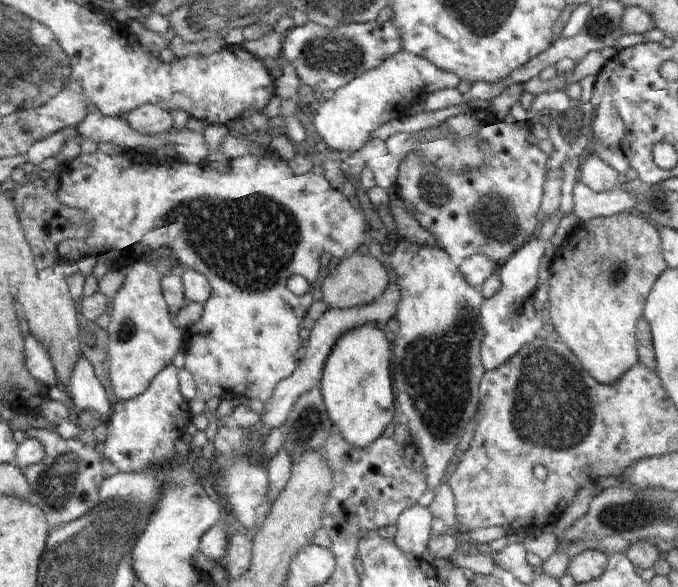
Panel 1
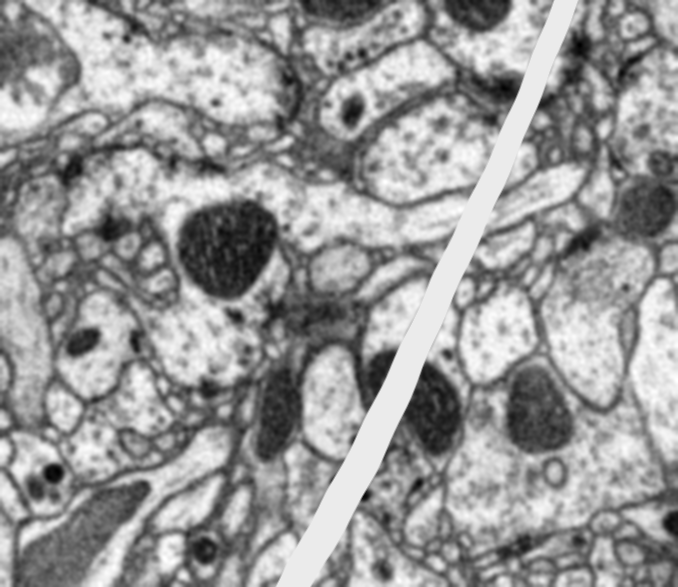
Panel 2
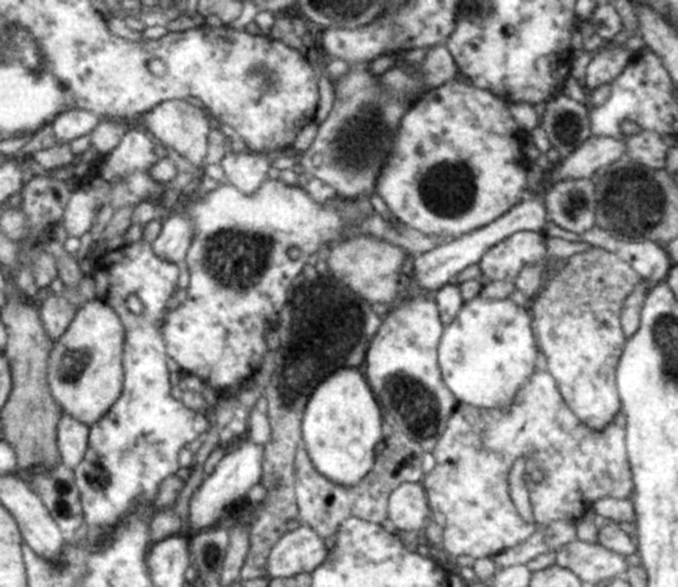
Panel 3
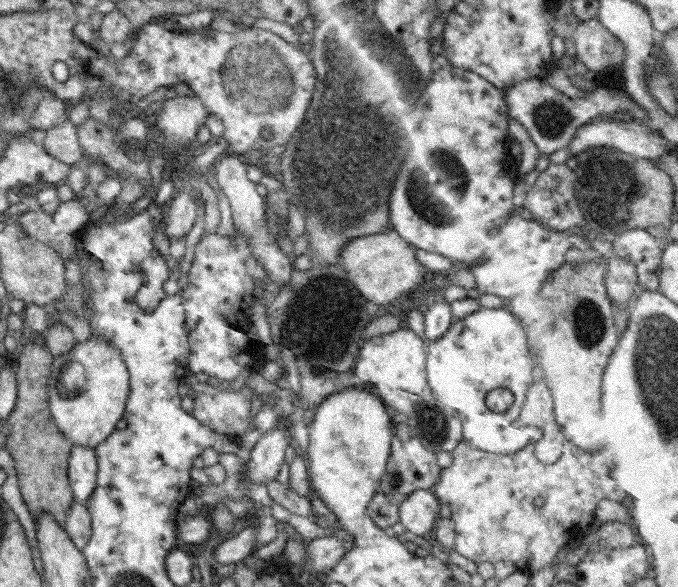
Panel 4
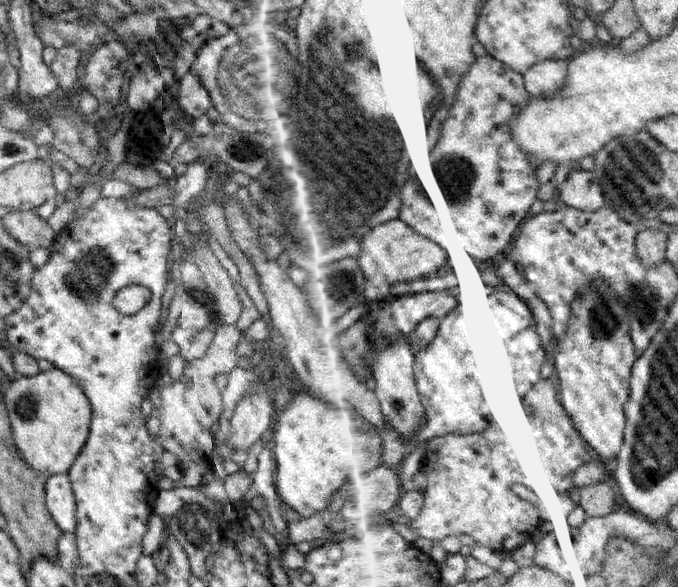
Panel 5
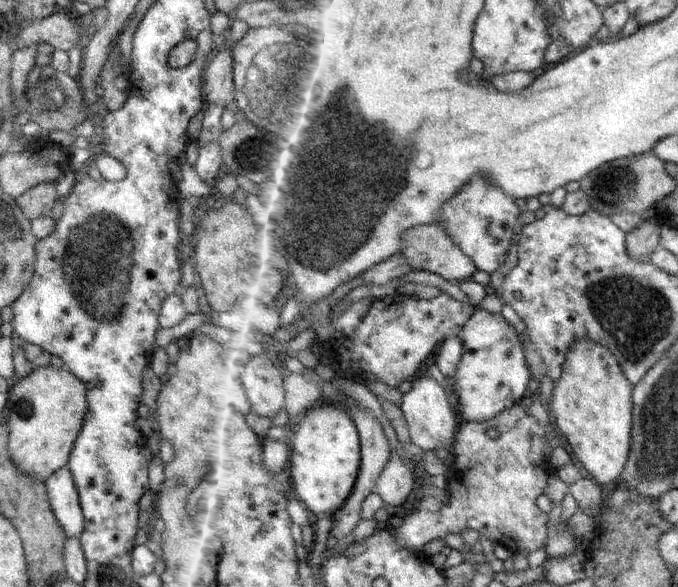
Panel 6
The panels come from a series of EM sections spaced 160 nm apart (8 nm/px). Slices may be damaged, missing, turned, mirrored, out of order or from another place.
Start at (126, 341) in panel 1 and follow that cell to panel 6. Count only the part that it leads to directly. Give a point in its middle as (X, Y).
(48, 410)

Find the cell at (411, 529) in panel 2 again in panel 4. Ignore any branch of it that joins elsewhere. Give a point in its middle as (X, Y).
(420, 512)

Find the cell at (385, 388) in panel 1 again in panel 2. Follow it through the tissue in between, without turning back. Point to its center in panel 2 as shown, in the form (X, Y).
(333, 416)

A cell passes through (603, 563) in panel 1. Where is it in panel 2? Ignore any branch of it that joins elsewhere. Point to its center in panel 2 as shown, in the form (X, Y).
(571, 585)

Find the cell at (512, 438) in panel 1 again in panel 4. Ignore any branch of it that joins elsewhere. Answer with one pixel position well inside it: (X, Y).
(491, 496)

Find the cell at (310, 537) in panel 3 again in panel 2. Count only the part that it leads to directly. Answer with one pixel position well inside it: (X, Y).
(282, 556)

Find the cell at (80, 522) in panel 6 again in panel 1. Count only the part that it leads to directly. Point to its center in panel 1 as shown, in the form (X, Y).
(88, 393)

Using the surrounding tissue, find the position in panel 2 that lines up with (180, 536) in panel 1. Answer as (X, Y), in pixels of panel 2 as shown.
(157, 535)

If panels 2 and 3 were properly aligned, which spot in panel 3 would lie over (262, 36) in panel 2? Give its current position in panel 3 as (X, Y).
(267, 39)

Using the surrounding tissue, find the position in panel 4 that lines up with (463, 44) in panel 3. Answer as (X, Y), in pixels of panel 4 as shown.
(450, 34)

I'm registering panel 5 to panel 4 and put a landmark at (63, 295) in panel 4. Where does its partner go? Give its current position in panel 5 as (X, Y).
(35, 306)

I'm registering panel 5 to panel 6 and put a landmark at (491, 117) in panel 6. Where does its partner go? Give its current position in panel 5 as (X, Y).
(502, 104)

